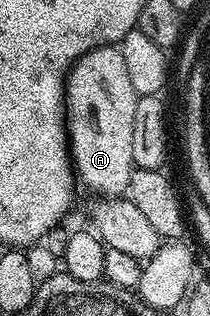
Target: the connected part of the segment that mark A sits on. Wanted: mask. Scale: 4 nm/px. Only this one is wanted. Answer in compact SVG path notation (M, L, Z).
M118 45L98 46L85 52L67 71L65 79L65 121L67 145L71 165L78 185L95 194L104 194L107 200L126 195L131 171L136 169L133 160L133 116L137 116L137 100L129 71L125 68L125 56L121 56Z

